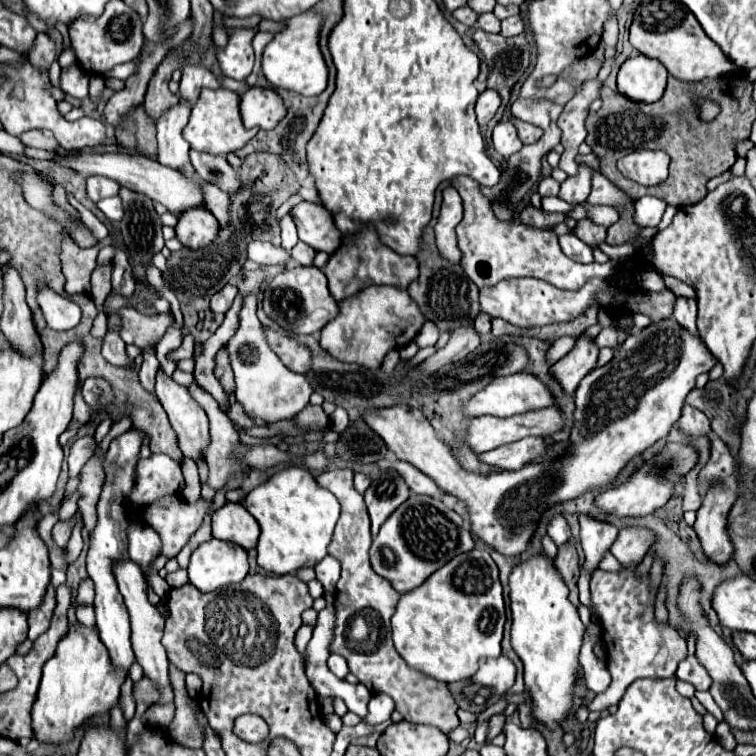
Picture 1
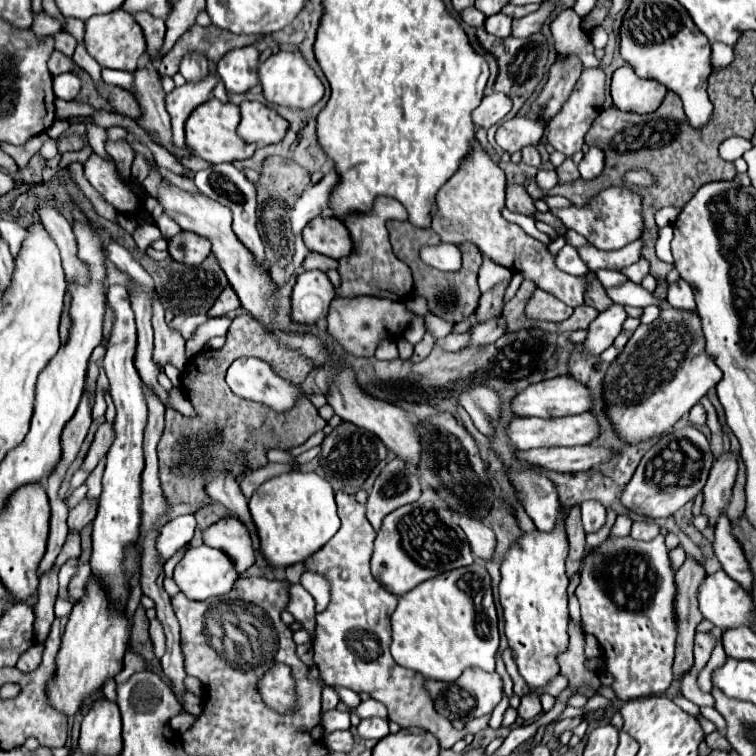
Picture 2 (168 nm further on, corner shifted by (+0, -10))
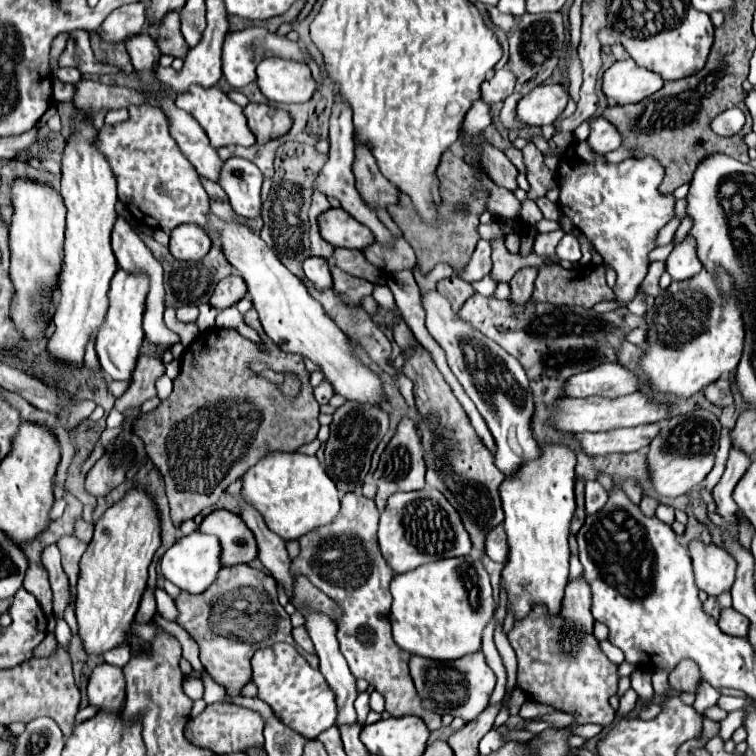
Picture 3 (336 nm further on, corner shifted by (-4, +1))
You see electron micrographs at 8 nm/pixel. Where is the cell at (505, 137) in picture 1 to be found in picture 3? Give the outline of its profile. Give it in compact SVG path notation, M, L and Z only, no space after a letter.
M539 85L517 103L517 121L521 127L551 125L567 107L565 89L555 85Z

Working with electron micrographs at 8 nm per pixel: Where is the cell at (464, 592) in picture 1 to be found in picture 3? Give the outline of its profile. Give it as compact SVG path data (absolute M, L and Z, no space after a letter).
M455 557L421 565L391 581L391 625L395 643L411 655L453 661L481 651L481 635L495 613L489 575L479 557Z

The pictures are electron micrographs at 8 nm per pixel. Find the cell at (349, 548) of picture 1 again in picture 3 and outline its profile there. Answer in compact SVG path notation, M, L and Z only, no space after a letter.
M345 493L341 499L341 511L333 525L325 525L321 529L315 529L313 533L307 533L299 539L301 553L297 559L293 559L293 573L295 575L307 575L315 587L319 587L325 595L329 595L341 609L341 615L337 619L337 639L343 657L347 659L347 665L357 679L365 679L369 685L373 685L383 697L385 697L385 709L393 717L405 717L405 715L417 715L421 717L431 731L441 727L441 715L423 709L421 699L417 697L413 679L409 675L409 659L411 653L403 651L395 645L391 637L391 621L389 621L389 607L391 607L391 593L389 583L393 579L393 571L385 563L379 545L377 545L377 523L379 523L379 511L373 503L373 499L367 499L359 493Z

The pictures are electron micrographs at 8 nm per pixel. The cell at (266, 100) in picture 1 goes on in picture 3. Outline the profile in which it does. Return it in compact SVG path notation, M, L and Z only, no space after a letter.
M249 103L245 107L249 129L257 137L257 143L267 143L285 135L291 129L291 115L283 109L269 107L263 103Z

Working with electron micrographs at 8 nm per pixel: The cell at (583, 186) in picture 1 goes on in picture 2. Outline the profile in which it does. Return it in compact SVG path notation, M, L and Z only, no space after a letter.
M589 146L587 154L583 156L583 160L581 160L581 164L579 164L581 178L591 180L591 178L599 176L601 170L603 170L603 164L605 164L605 154L601 152L601 148L597 148L597 146Z

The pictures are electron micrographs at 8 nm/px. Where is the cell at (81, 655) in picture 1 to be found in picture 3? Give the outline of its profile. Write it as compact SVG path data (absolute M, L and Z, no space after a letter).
M131 489L95 523L89 553L85 553L79 563L79 581L75 589L75 613L85 653L103 655L127 641L127 631L131 631L147 585L147 567L159 545L161 525L157 509L153 499L141 489Z

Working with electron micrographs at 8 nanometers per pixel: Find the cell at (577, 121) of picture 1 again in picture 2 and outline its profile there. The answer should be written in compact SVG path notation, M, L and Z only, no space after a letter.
M583 68L581 78L577 80L569 100L563 104L561 112L549 122L549 128L547 128L549 144L555 150L563 152L567 158L571 158L571 154L575 154L577 150L583 148L583 144L585 144L583 138L585 138L591 122L599 114L599 108L603 108L603 102L605 102L605 74L603 74L603 70L601 68Z

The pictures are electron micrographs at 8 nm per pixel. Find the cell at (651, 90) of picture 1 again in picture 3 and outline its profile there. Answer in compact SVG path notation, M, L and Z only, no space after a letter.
M633 59L613 63L603 75L603 93L611 103L639 103L645 97L657 93L663 87L663 79L639 67Z

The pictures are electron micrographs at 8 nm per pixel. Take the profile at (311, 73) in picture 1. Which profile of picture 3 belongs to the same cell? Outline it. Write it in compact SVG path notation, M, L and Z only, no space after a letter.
M267 57L257 65L257 83L261 93L275 103L305 103L317 89L305 63L281 57Z

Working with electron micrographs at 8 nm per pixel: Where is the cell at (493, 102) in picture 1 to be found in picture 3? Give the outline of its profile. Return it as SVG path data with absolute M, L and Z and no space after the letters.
M499 69L481 85L481 99L487 105L505 101L513 93L513 87L515 87L515 75L509 69Z

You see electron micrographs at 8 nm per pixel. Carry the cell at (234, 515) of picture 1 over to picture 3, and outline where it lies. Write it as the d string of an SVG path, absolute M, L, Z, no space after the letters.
M227 509L211 511L203 523L201 533L209 533L219 537L223 555L221 565L237 565L237 563L251 563L257 557L257 545L253 533L247 529L243 519Z

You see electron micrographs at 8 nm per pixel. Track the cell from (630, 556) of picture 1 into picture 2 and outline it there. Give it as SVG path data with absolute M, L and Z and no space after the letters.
M635 522L631 528L631 536L639 540L651 540L659 534L659 526L655 522Z

